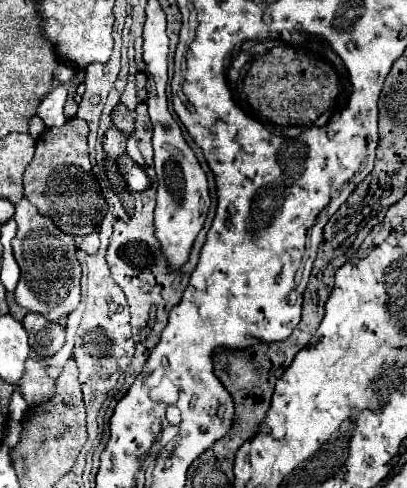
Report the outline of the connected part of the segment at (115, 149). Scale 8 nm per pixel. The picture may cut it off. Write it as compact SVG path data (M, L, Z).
M117 128L107 130L107 134L103 138L103 150L107 152L107 156L111 160L117 160L125 152L125 140L127 140L127 136L121 134Z

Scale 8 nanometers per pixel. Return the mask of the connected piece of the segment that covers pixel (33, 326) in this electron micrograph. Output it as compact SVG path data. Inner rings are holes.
M29 312L23 320L29 334L29 346L41 356L53 356L65 344L65 328L59 322L49 322L37 312Z

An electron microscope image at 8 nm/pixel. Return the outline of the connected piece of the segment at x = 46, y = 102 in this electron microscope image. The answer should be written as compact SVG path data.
M59 84L53 92L49 92L41 104L37 106L37 116L47 124L47 126L61 126L67 122L63 116L63 106L67 100L67 86Z

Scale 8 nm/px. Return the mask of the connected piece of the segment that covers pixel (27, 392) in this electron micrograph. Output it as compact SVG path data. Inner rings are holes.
M29 356L25 362L25 372L15 386L25 402L33 408L55 396L55 378L47 374L47 364L43 358Z

